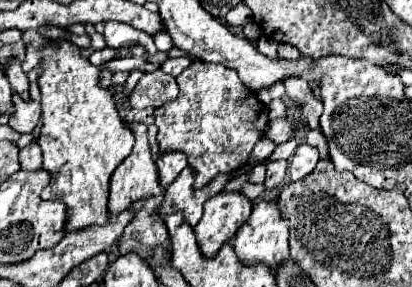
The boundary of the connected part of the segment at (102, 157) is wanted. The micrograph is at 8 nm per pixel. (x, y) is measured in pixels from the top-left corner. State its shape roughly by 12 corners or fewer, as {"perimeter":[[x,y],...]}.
{"perimeter":[[69,38],[41,50],[43,200],[65,230],[107,222],[133,148],[101,70]]}

